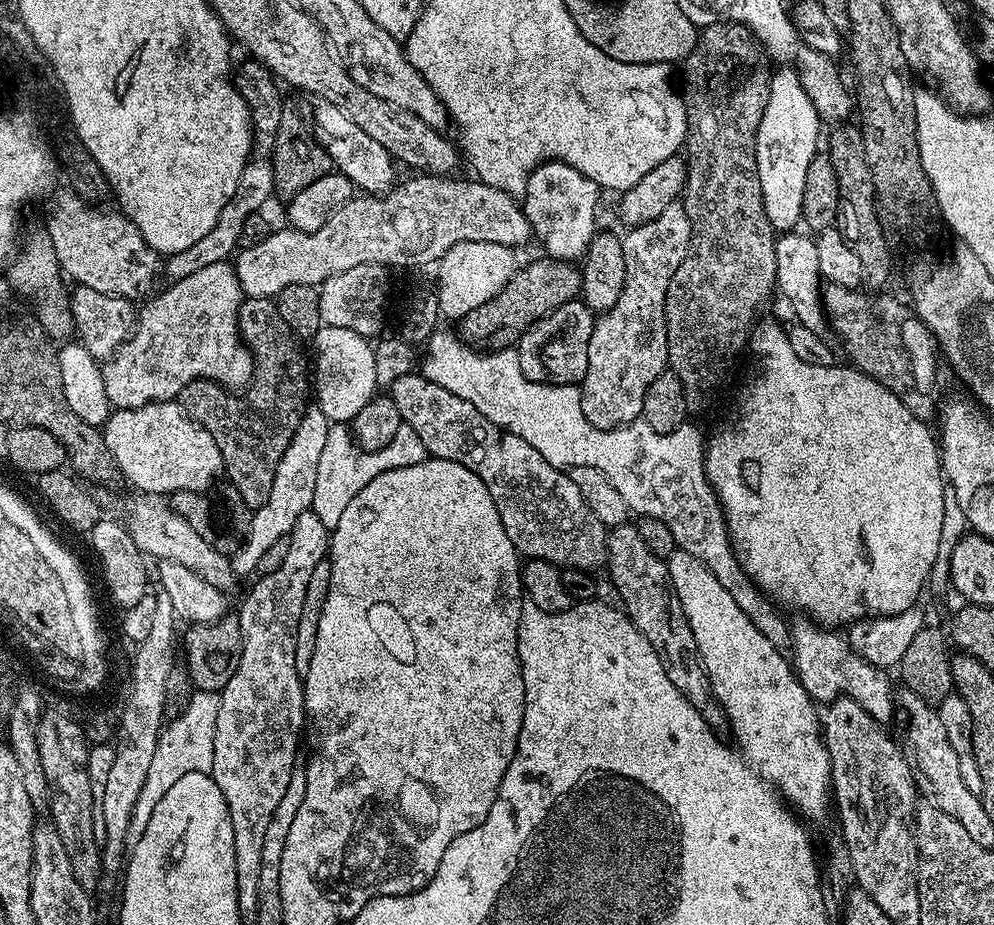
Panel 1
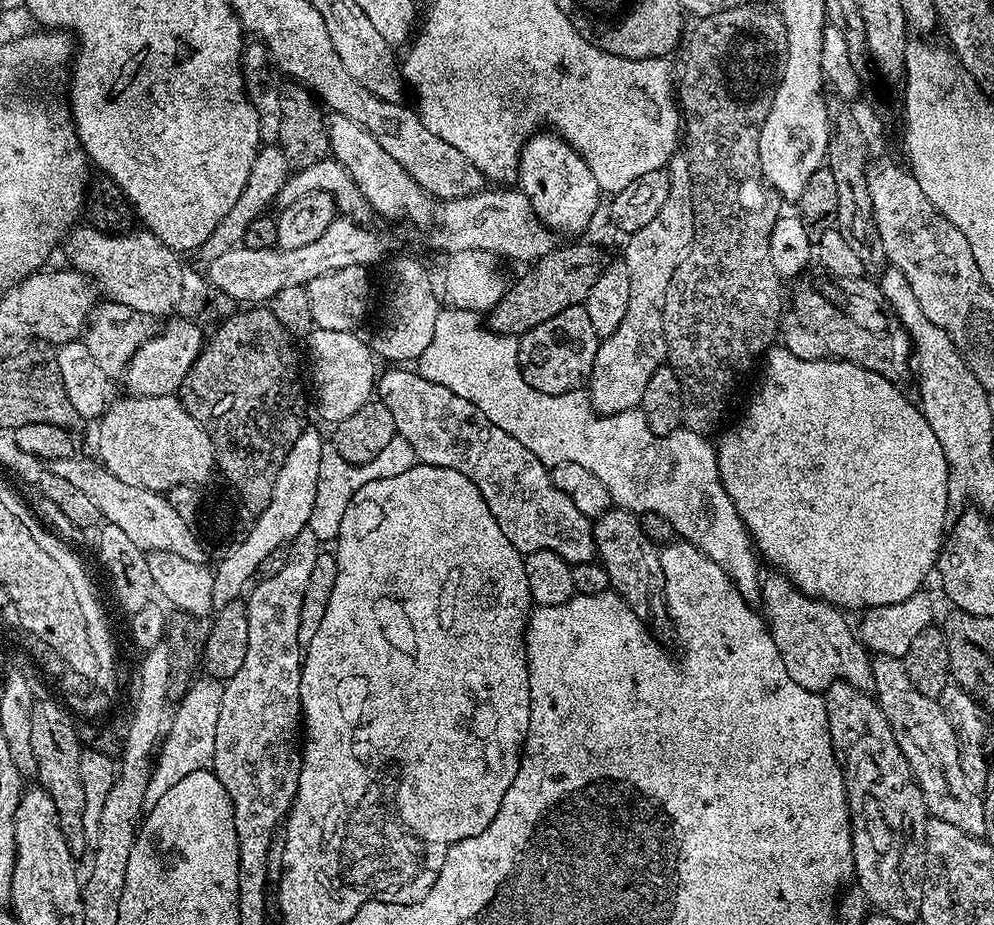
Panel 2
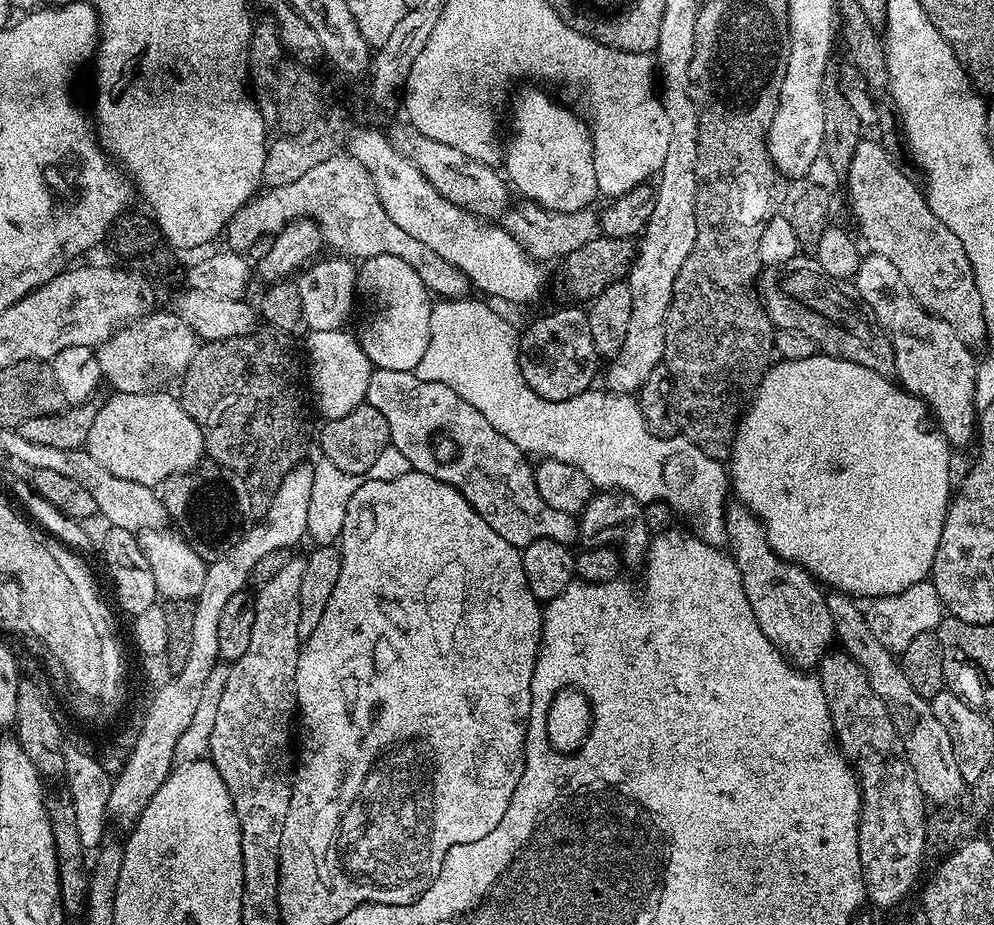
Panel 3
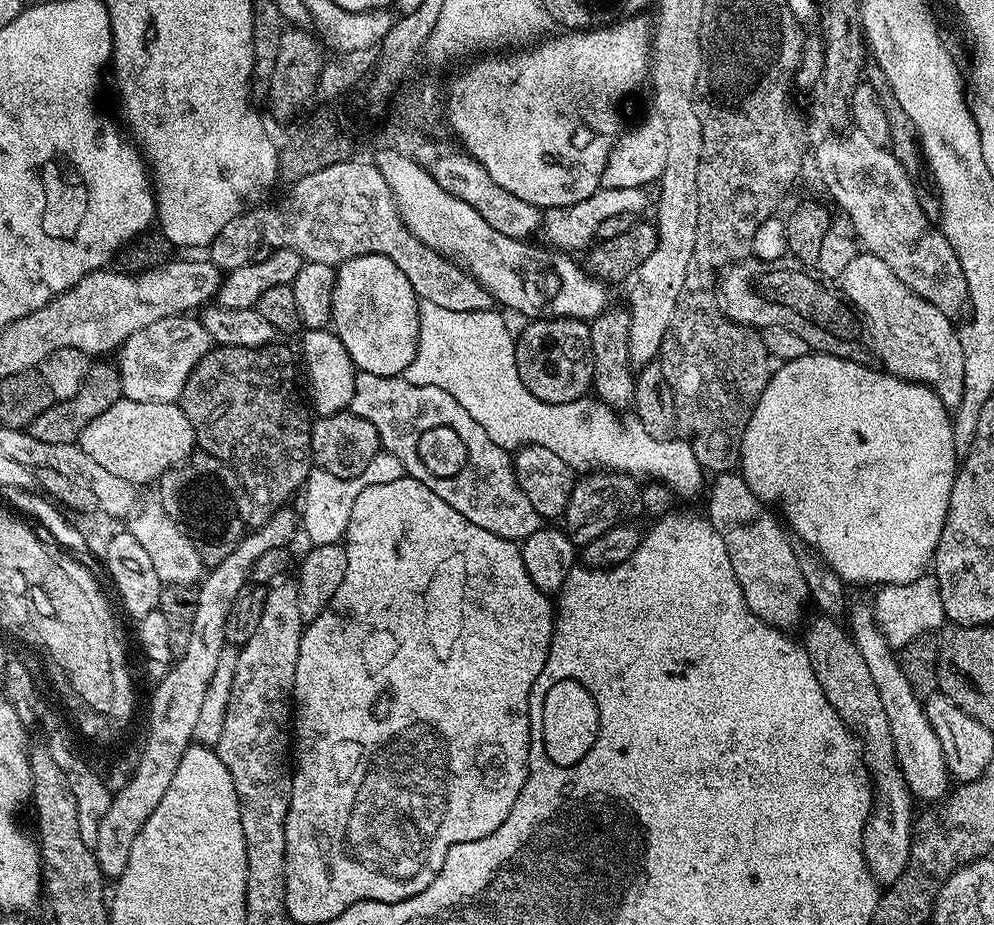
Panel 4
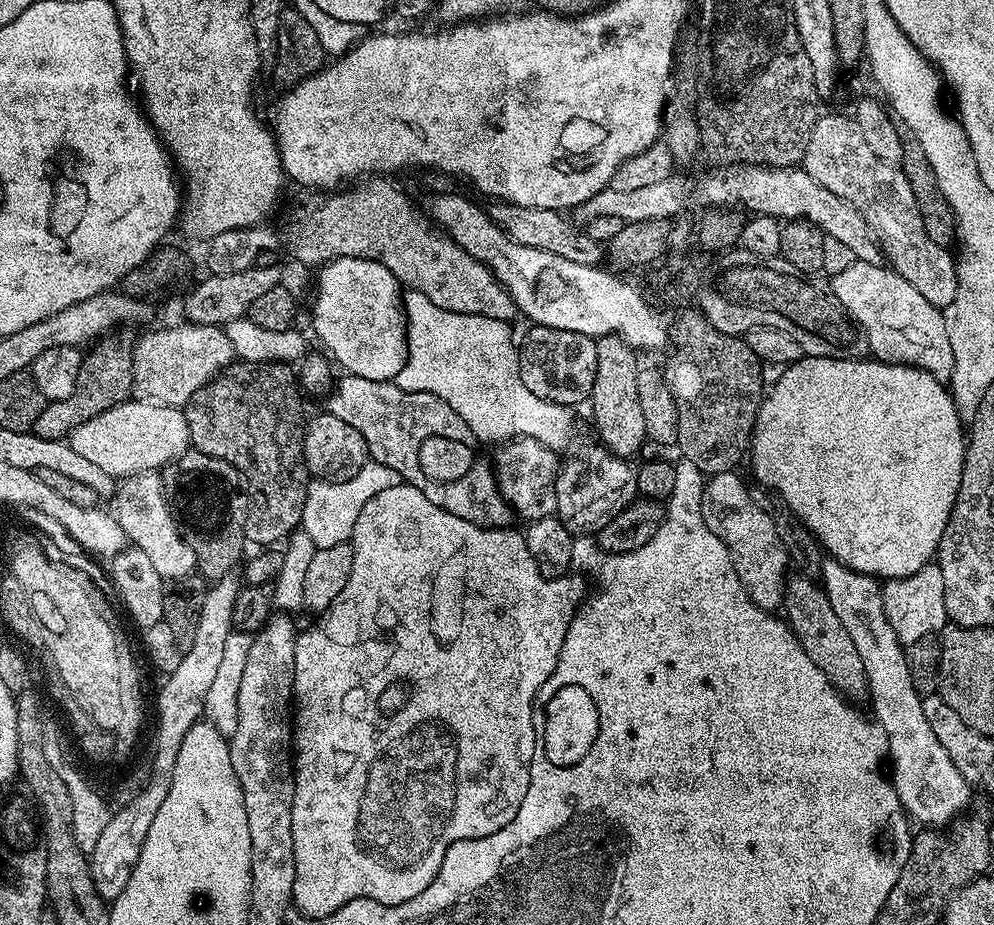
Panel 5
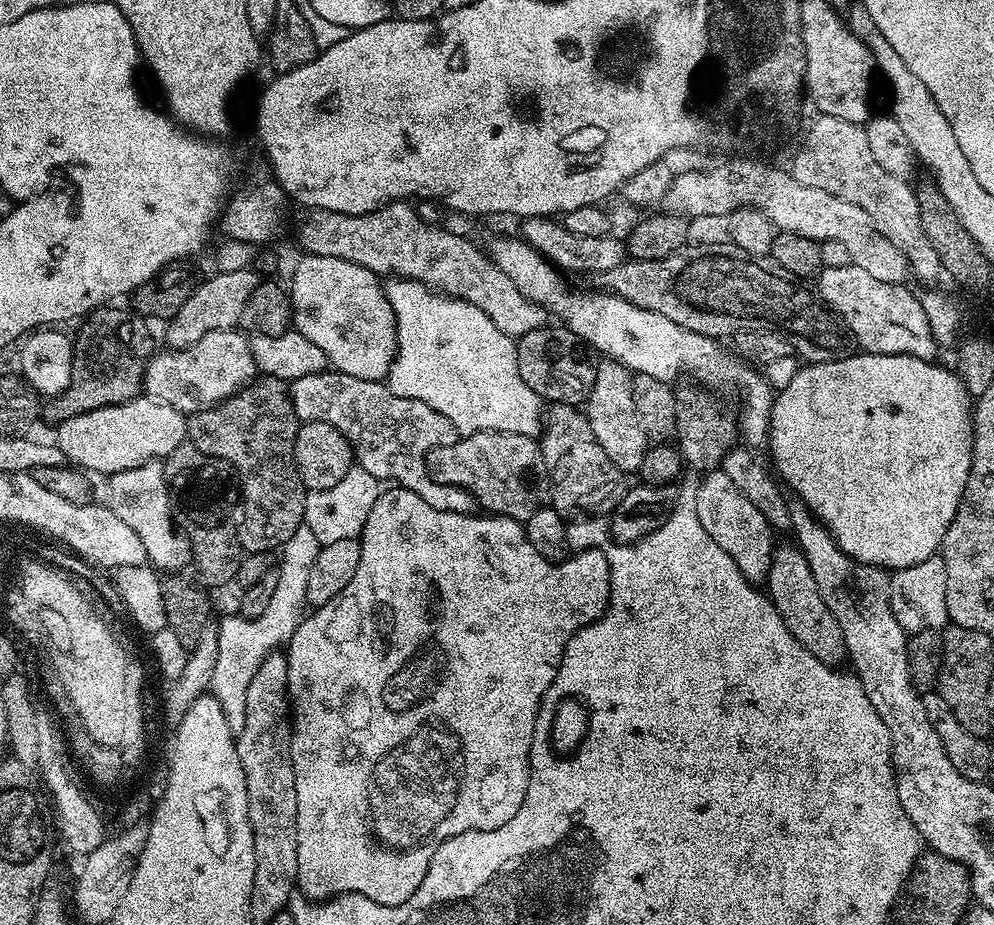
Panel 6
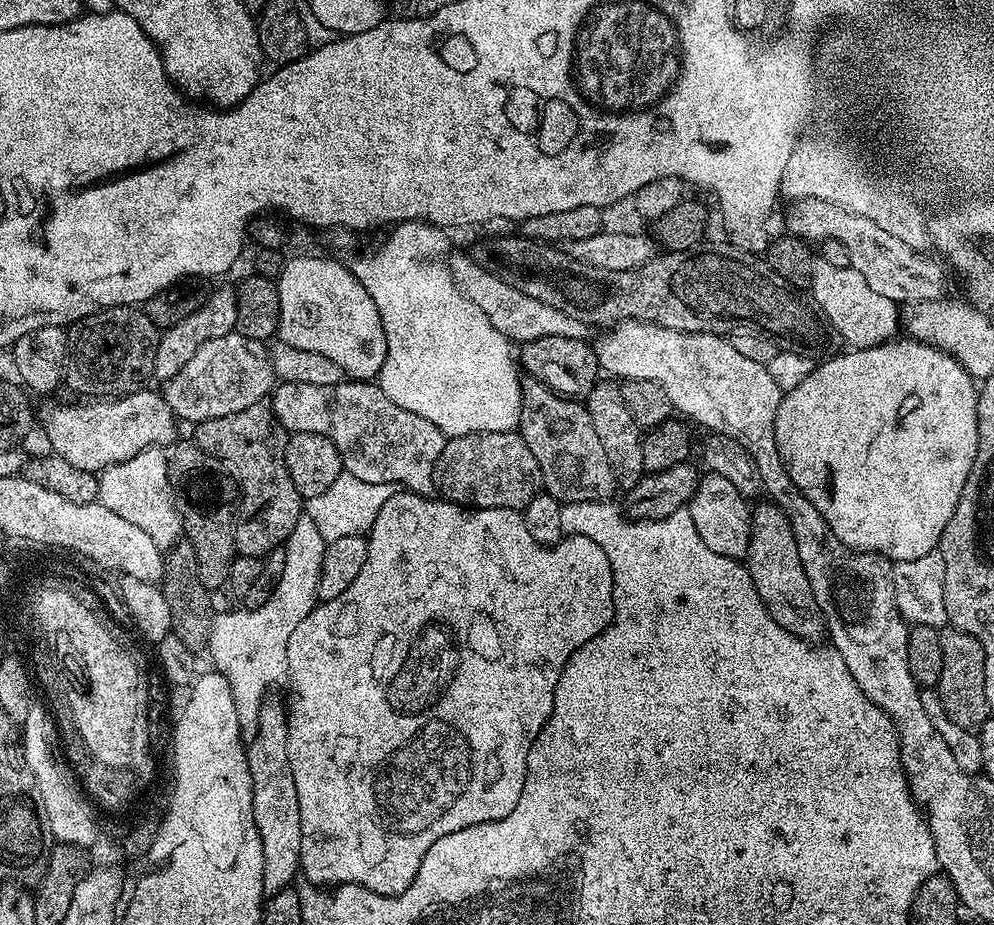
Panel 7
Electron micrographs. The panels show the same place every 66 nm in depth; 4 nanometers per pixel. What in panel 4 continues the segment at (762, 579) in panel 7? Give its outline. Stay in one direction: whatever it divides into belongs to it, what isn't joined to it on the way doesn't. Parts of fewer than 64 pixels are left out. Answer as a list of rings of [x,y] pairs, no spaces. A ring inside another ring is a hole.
[[[823,614],[817,617],[817,620],[809,622],[805,630],[802,647],[812,663],[816,684],[822,686],[825,705],[838,718],[842,718],[844,725],[855,733],[862,745],[864,763],[872,775],[874,789],[874,807],[864,827],[862,848],[873,880],[887,886],[904,873],[910,858],[914,835],[914,797],[896,763],[890,722],[886,718],[882,698],[878,698],[878,686],[874,686],[874,678],[866,667],[866,658],[862,658],[855,640],[843,623]]]

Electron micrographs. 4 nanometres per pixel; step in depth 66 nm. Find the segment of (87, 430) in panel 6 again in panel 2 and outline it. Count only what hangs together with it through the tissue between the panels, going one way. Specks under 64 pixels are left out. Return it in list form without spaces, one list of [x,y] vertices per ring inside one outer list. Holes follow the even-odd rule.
[[[175,395],[171,396],[130,396],[124,400],[113,399],[99,417],[96,428],[96,452],[101,464],[114,478],[129,486],[142,486],[151,492],[166,494],[174,486],[183,484],[204,484],[207,476],[216,468],[216,455],[206,430],[180,404]]]

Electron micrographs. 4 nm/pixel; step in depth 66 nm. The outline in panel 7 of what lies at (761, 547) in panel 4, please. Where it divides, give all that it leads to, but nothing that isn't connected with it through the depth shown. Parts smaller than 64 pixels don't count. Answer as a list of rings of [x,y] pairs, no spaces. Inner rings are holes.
[[[714,472],[701,475],[698,490],[694,490],[686,505],[686,515],[694,526],[697,537],[714,550],[714,554],[731,560],[743,561],[748,555],[748,543],[752,540],[752,514],[750,504],[734,488],[729,479],[719,477]]]

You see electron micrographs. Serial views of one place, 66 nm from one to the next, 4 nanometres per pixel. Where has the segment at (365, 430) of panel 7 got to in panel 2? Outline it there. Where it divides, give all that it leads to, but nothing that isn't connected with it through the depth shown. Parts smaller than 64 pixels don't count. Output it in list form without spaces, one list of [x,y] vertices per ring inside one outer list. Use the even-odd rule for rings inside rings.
[[[404,366],[389,368],[389,372],[379,373],[378,398],[394,414],[397,433],[410,442],[419,463],[466,474],[490,506],[498,530],[521,554],[552,550],[570,565],[590,564],[597,559],[593,521],[554,486],[549,465],[526,450],[518,438],[510,438],[506,430],[491,424],[478,406],[458,398],[454,390],[422,378],[419,371],[407,372]]]

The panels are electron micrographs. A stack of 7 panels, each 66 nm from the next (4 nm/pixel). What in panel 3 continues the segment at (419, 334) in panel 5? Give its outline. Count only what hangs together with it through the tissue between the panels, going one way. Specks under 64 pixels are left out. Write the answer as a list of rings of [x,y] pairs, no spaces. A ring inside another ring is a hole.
[[[444,298],[433,303],[430,342],[426,342],[426,354],[422,354],[422,362],[418,362],[415,370],[418,378],[450,386],[456,396],[461,396],[467,404],[474,406],[474,410],[478,410],[478,414],[482,414],[482,418],[486,418],[489,426],[498,430],[498,434],[510,438],[510,442],[514,442],[514,446],[521,448],[525,454],[545,460],[570,462],[570,466],[578,466],[578,470],[582,470],[582,474],[586,474],[597,489],[625,492],[643,505],[655,500],[662,502],[679,519],[681,516],[689,524],[685,525],[692,535],[702,542],[717,546],[729,543],[726,505],[730,500],[730,476],[721,461],[698,450],[698,446],[690,443],[685,436],[653,434],[642,418],[639,403],[631,395],[589,390],[569,400],[547,400],[534,394],[534,390],[530,390],[520,376],[518,332],[490,305],[483,304],[488,302],[468,299]]]

